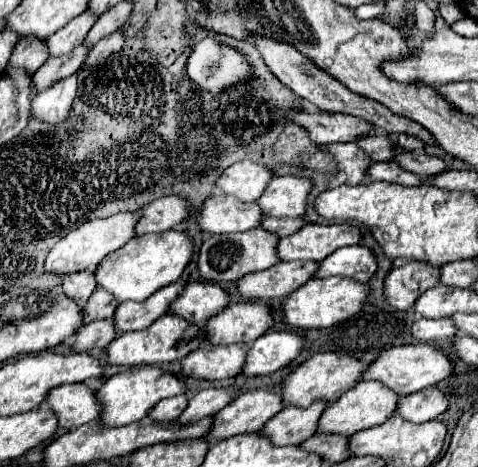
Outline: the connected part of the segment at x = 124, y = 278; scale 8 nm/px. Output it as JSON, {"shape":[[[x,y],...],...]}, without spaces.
{"shape":[[[181,231],[149,233],[149,235],[135,237],[121,249],[101,259],[101,263],[95,269],[97,287],[111,293],[117,303],[123,303],[127,299],[143,301],[151,297],[155,291],[159,291],[161,287],[171,285],[181,277],[185,265],[191,259],[191,251],[193,251],[191,239]]]}

